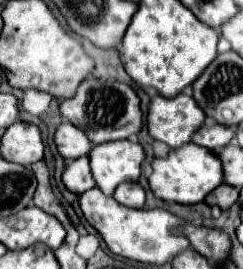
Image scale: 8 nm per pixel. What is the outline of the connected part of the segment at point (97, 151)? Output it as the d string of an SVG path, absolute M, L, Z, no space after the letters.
M110 141L94 145L90 151L90 167L96 185L104 195L112 195L124 181L138 181L146 153L140 143Z

